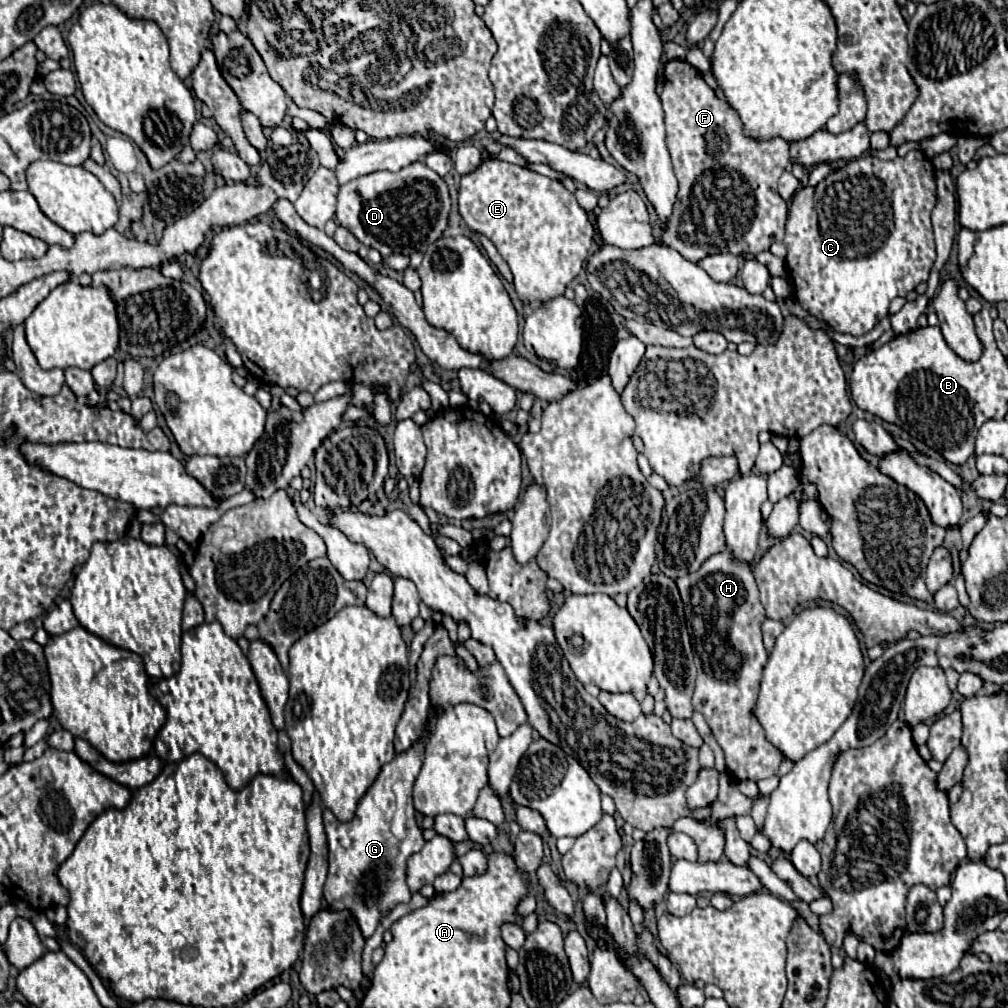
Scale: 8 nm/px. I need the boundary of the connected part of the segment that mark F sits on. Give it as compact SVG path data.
M669 61L665 65L665 87L661 93L661 101L663 101L663 111L665 111L665 129L667 129L667 147L671 153L671 161L673 161L673 171L675 177L679 181L679 193L677 193L677 203L673 209L673 217L669 217L669 223L665 223L663 227L663 237L661 243L677 249L687 261L691 263L699 263L705 255L713 255L713 253L733 253L733 255L757 255L759 251L765 251L771 247L771 243L781 241L783 233L785 233L785 221L787 221L787 203L781 199L781 195L777 193L777 181L781 177L781 171L785 171L787 165L791 165L791 157L789 157L789 143L785 139L771 139L771 141L753 141L753 139L745 139L743 137L743 123L737 117L737 113L725 103L719 101L713 93L713 89L703 81L701 73L691 67L685 61Z

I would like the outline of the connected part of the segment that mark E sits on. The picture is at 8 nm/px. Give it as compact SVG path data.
M487 159L473 173L461 177L459 213L473 231L479 231L493 241L499 255L507 261L513 273L515 293L525 305L533 301L547 303L553 297L563 295L565 287L581 273L593 241L593 225L589 223L587 211L577 203L573 193L569 193L557 179L543 177L501 159Z

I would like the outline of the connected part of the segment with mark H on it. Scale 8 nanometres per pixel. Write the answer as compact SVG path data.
M729 553L711 555L697 573L685 575L675 579L681 599L685 603L685 619L695 651L695 665L697 665L697 685L693 693L693 709L705 715L707 725L711 727L715 741L725 751L725 765L727 771L735 775L735 779L751 779L759 781L771 775L777 775L783 755L765 739L765 731L751 713L757 703L759 681L763 667L767 663L767 651L761 641L761 623L765 621L765 609L759 601L759 591L751 569L743 563L731 559Z

